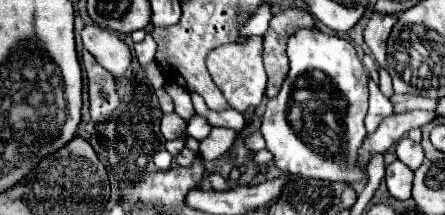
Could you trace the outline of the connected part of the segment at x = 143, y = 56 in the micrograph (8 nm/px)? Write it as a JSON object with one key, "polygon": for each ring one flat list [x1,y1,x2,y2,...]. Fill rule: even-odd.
{"polygon":[[146,34,146,38,140,42,140,44,134,44,134,50,136,50,136,56,140,60,140,64,148,64,154,60,154,52,156,52,156,42,150,34]]}

